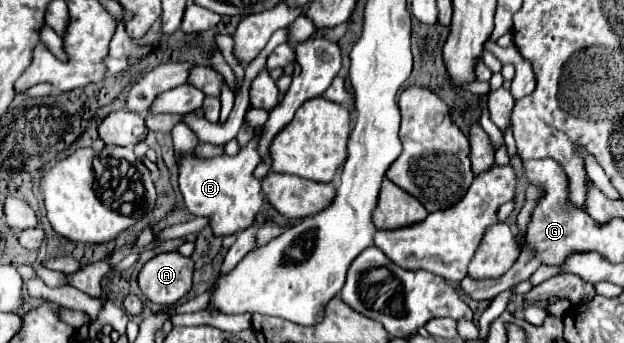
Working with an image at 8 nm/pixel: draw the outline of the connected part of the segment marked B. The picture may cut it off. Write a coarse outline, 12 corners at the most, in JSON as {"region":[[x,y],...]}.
{"region":[[255,139],[235,157],[177,155],[185,207],[217,237],[263,207]]}

